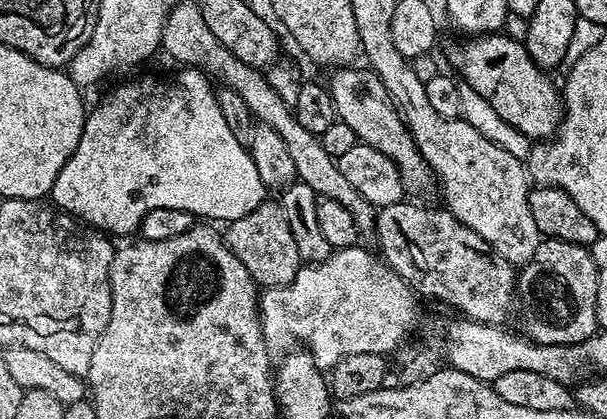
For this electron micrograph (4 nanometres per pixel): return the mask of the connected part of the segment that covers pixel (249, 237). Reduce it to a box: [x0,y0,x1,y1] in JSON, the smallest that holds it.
[226,199,302,289]

